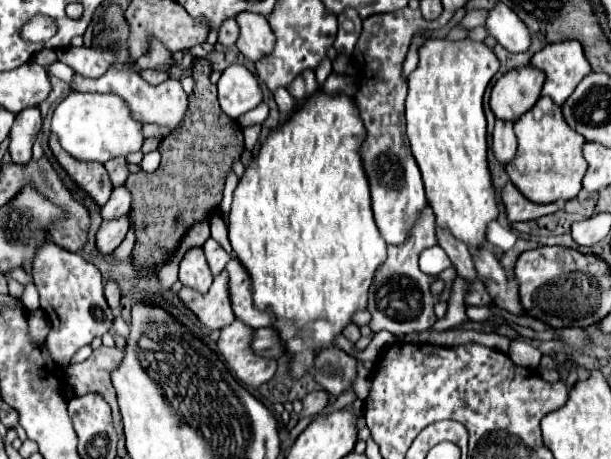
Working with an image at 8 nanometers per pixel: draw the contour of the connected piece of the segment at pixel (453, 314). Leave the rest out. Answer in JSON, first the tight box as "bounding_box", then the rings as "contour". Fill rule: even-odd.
{"bounding_box":[429,277,467,333],"contour":[[[457,277],[451,285],[451,297],[449,297],[449,309],[447,315],[443,319],[439,319],[429,331],[437,333],[437,331],[447,331],[463,321],[467,321],[465,315],[465,303],[463,303],[463,291],[465,291],[465,281],[461,277]]]}

